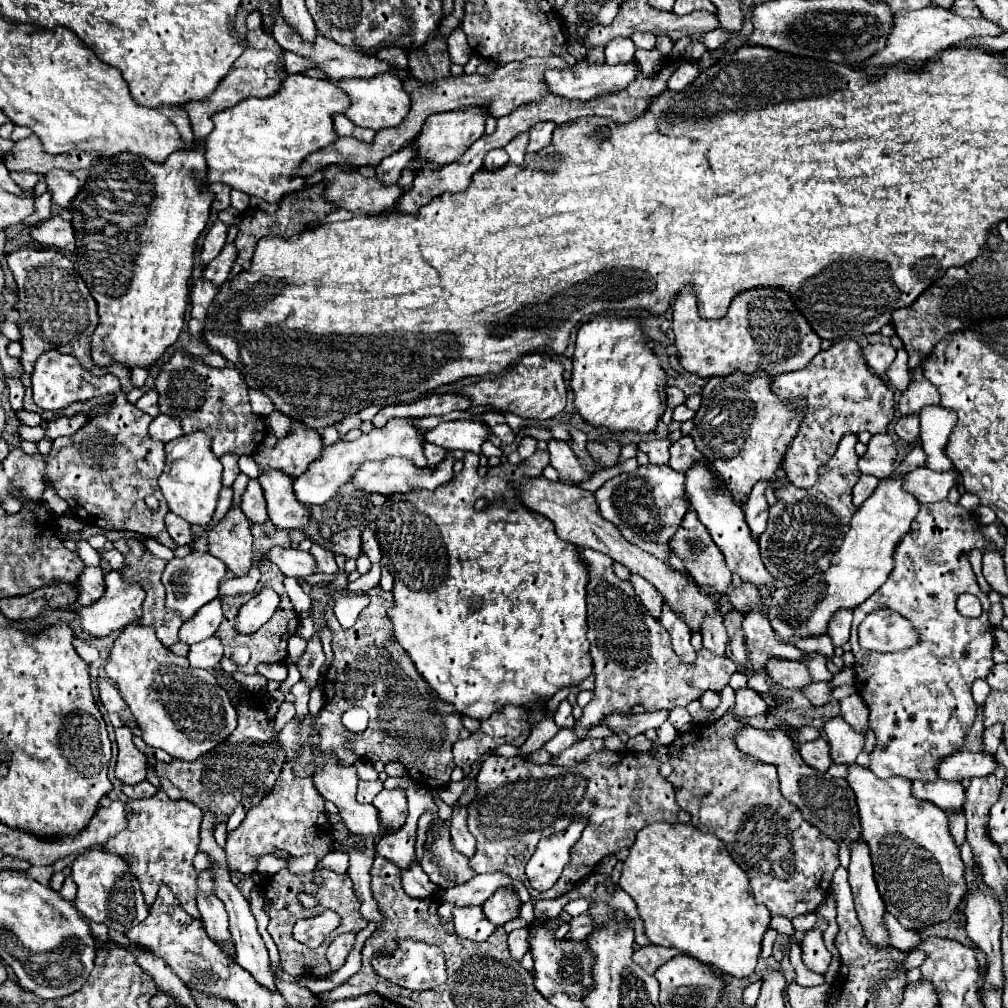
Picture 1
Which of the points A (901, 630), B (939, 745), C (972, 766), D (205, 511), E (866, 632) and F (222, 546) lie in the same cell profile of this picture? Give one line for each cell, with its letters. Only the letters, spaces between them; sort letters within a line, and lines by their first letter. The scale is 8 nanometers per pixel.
A E
B
C
D
F

